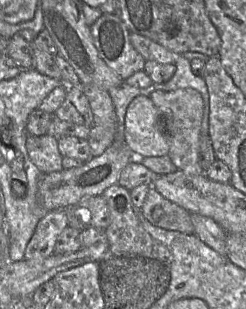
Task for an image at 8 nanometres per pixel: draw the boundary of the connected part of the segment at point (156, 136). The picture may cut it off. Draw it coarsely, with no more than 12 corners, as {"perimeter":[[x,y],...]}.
{"perimeter":[[137,96],[125,116],[124,143],[135,158],[166,156],[161,115]]}

